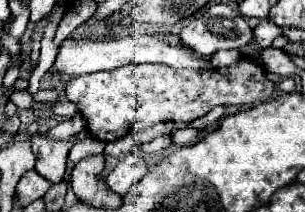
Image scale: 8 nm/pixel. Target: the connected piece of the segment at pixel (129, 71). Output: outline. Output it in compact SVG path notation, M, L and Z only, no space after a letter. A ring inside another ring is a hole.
M244 55L236 65L206 71L174 69L160 63L132 63L114 71L80 75L66 85L66 97L80 105L90 135L106 143L160 121L194 121L216 105L258 105L268 101L272 93L274 83L268 81L264 67Z

